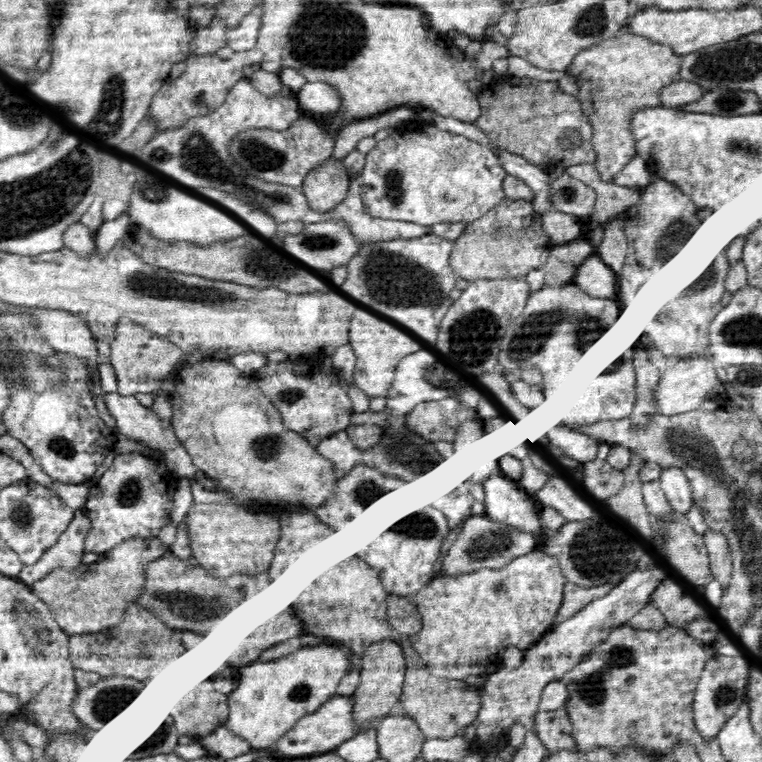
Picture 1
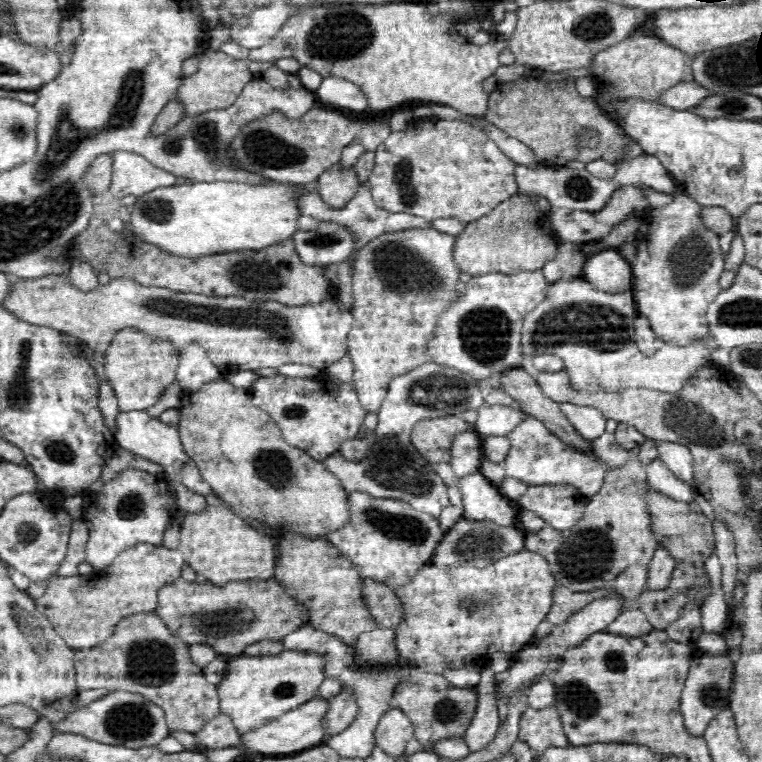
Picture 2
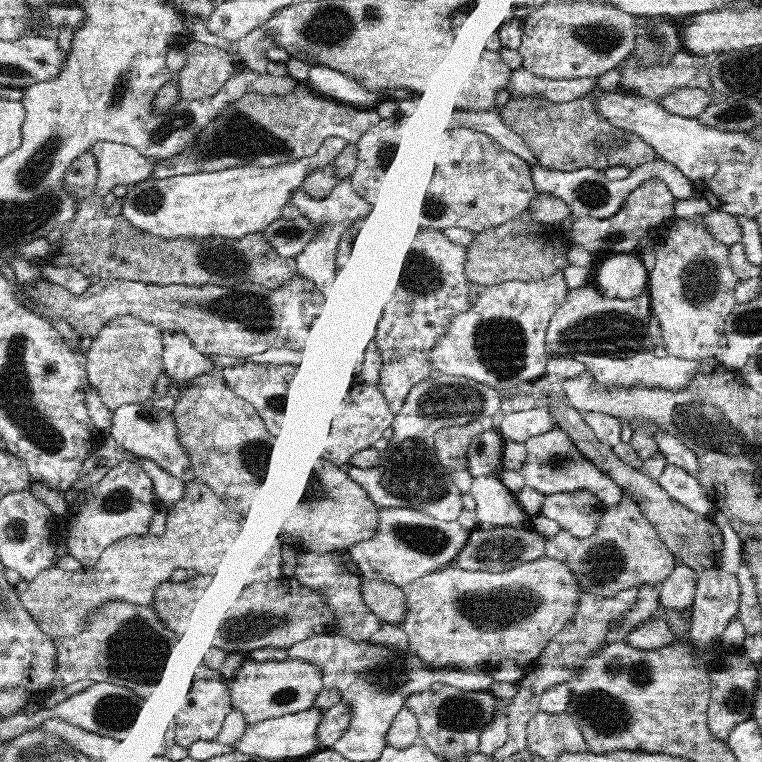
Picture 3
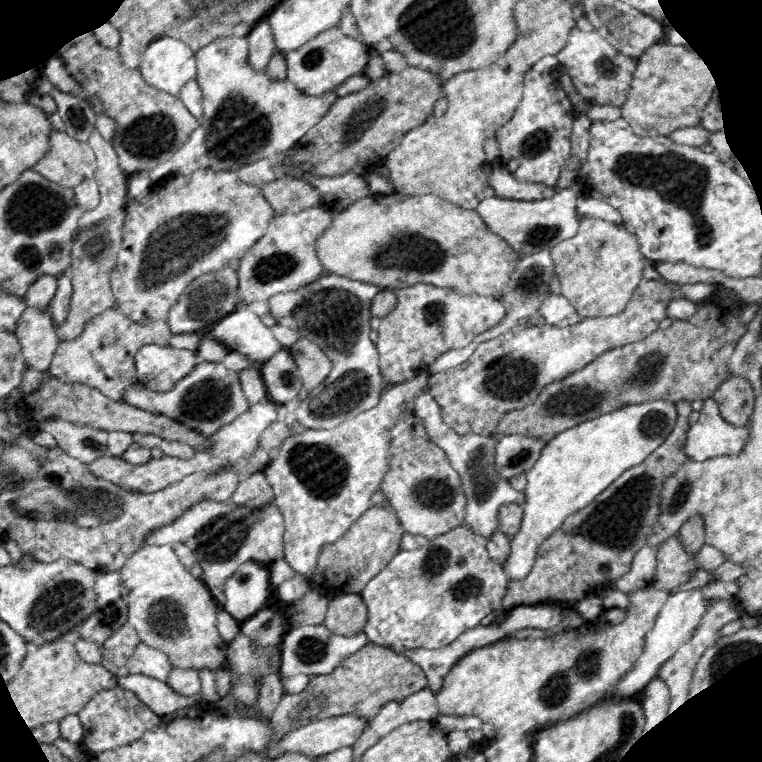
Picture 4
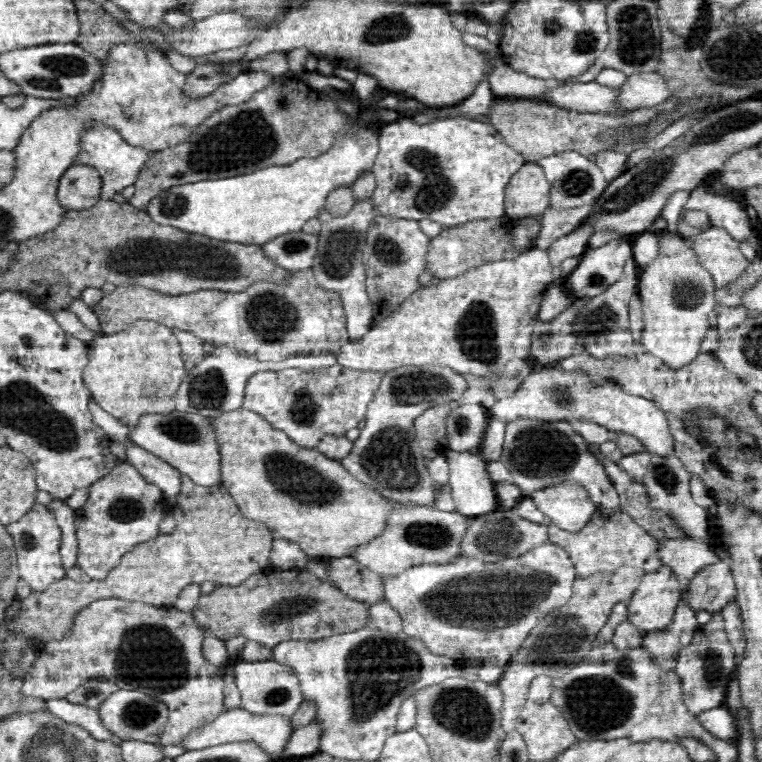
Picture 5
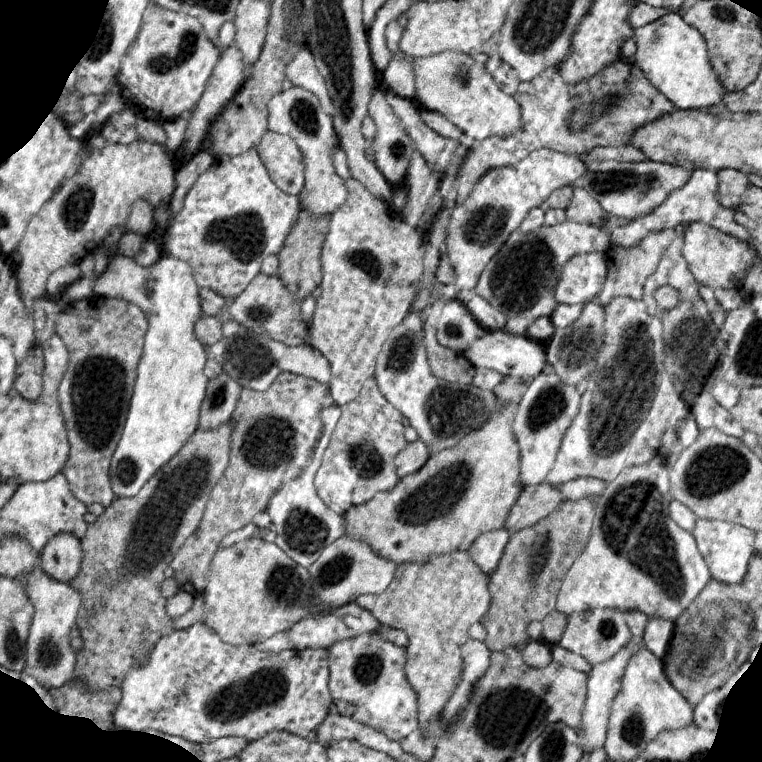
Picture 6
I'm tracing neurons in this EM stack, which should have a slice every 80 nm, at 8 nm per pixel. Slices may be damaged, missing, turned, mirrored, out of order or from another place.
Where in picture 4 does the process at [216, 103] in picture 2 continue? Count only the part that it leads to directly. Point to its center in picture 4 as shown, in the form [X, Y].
[520, 686]

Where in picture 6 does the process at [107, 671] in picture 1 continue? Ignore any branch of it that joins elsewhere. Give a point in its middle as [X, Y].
[514, 702]

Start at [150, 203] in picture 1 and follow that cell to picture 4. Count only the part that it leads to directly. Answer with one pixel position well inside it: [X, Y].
[576, 464]

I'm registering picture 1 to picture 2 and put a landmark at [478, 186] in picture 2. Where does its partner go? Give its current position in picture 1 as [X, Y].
[469, 192]

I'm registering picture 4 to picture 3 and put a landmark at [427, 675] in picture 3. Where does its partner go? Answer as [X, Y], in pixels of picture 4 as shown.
[200, 150]

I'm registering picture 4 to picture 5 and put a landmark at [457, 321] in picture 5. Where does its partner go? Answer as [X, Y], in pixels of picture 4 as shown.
[346, 471]

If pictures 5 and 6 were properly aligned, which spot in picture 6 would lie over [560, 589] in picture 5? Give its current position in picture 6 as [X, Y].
[650, 327]

